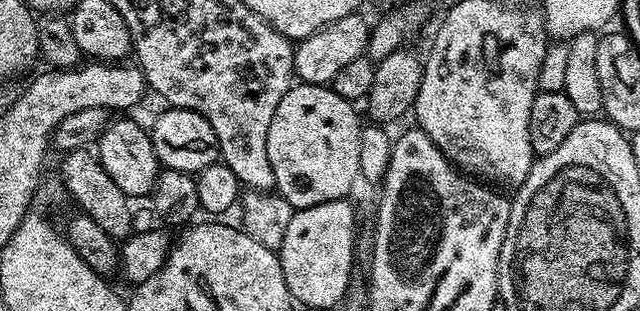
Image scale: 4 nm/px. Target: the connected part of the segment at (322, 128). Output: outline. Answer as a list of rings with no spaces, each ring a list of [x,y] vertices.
[[[309,82],[293,84],[278,100],[274,108],[274,120],[270,120],[270,132],[266,132],[266,156],[270,156],[270,168],[274,168],[275,193],[284,198],[296,210],[305,210],[314,204],[326,204],[330,200],[347,199],[352,185],[360,178],[358,148],[362,121],[349,99],[338,96],[331,85],[315,86]]]

